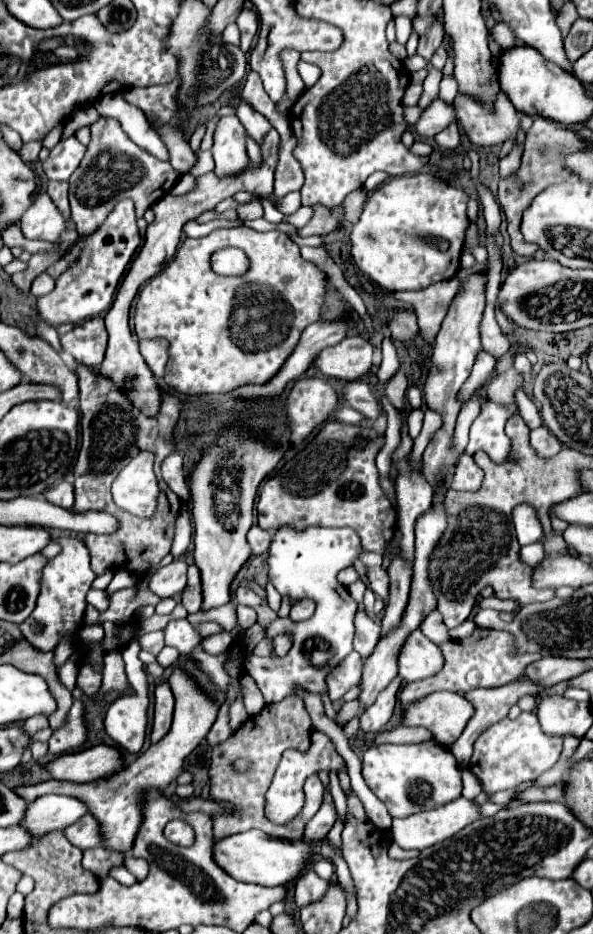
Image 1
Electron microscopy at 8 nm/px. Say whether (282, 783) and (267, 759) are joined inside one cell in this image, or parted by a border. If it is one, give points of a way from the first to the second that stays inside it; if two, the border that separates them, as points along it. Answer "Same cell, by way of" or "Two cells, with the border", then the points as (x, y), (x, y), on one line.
Two cells, with the border (295, 749), (288, 749), (286, 752), (283, 752), (270, 788), (265, 796), (265, 816), (276, 825), (285, 825), (303, 811), (304, 805)

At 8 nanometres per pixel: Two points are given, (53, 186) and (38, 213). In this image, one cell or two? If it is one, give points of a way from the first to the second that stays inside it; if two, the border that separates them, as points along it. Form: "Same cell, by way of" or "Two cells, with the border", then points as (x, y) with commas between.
Two cells, with the border (46, 192), (49, 193), (51, 200), (55, 204), (57, 204), (58, 209), (61, 210), (61, 212), (64, 214), (66, 221), (68, 223)

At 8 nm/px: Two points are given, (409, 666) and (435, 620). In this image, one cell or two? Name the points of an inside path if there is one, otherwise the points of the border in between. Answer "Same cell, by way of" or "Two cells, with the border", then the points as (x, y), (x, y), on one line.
Two cells, with the border (420, 630), (422, 631), (422, 633), (424, 633), (424, 635), (426, 635), (428, 639), (430, 639), (430, 641), (433, 641), (436, 645), (439, 646)

